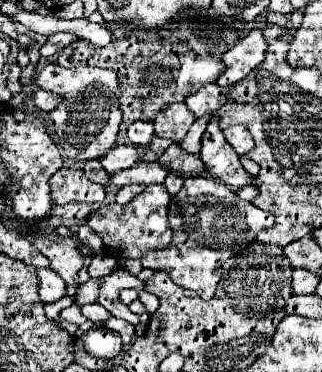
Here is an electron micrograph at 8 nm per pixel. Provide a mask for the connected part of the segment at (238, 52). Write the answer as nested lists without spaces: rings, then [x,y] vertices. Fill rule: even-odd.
[[[250,30],[236,46],[224,54],[226,72],[218,78],[218,84],[228,86],[244,80],[264,60],[266,48],[268,42],[264,40],[262,30]]]

